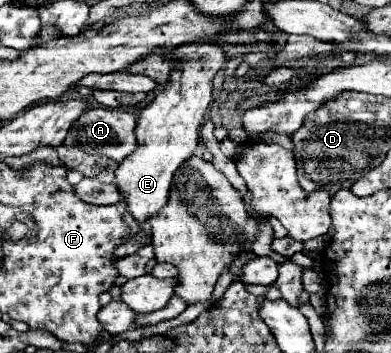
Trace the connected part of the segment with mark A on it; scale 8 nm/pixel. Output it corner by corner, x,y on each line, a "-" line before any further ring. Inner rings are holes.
90,108
72,124
64,144
82,148
84,152
98,152
100,156
106,156
106,158
120,162
138,148
138,140
136,140
136,134
134,134
136,120
138,118
132,112
126,112
126,110

